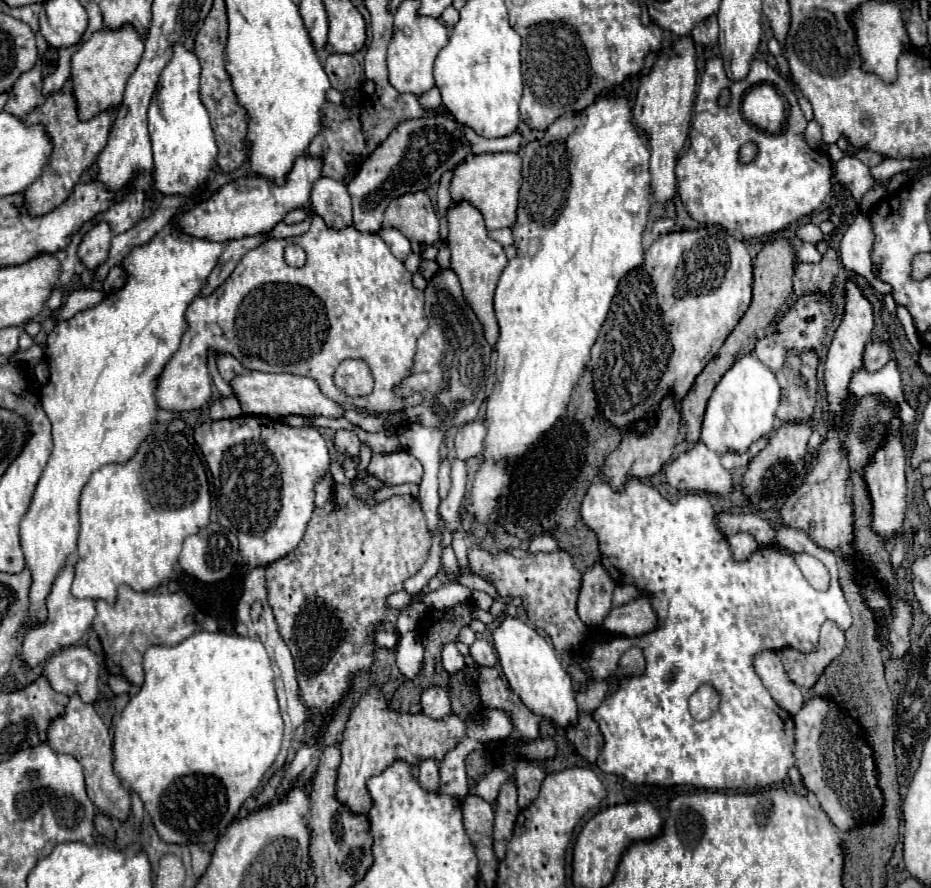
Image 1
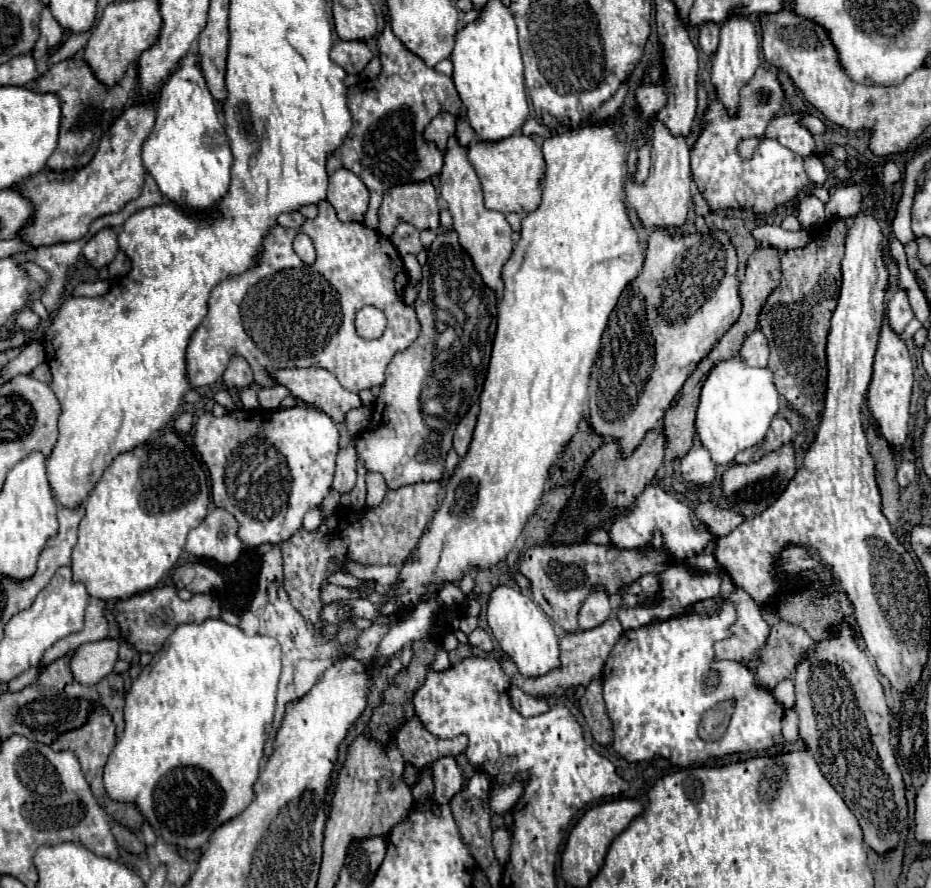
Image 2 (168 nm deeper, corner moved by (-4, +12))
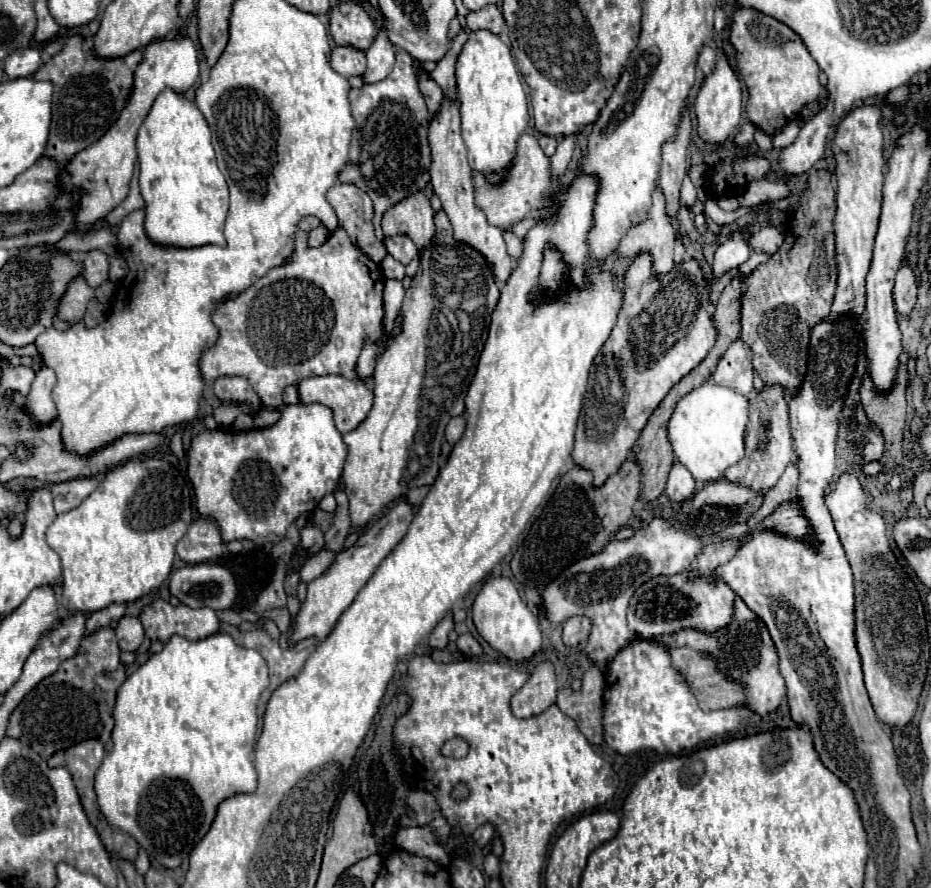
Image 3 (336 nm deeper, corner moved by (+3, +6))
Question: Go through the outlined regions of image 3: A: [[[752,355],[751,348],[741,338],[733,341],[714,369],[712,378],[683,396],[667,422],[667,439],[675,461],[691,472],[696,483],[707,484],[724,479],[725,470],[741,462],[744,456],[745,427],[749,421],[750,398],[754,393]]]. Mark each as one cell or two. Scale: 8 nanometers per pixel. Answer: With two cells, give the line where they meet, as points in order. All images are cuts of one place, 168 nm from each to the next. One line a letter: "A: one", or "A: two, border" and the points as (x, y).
A: two, border (710, 379), (716, 384), (733, 388), (741, 394), (750, 396)

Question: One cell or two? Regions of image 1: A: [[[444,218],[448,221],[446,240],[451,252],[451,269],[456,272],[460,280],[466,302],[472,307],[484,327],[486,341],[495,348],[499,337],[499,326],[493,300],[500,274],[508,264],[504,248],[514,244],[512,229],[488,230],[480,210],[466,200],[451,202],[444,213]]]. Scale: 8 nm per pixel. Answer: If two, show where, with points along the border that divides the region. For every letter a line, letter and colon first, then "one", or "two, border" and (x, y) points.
A: two, border (489, 230), (487, 234), (494, 238), (503, 248)

